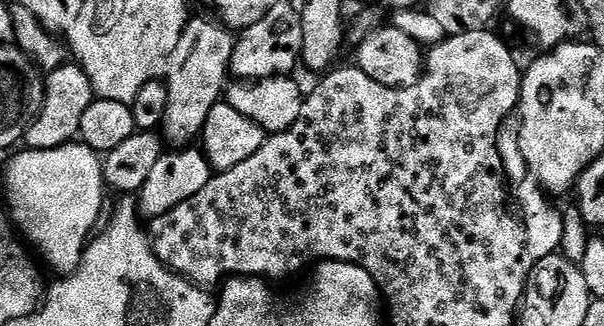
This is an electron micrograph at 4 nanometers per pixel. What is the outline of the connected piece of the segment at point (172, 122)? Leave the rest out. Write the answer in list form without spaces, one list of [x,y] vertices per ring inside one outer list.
[[[202,16],[195,20],[194,17],[187,19],[186,29],[180,34],[180,42],[176,42],[173,64],[164,80],[168,88],[164,136],[174,146],[189,145],[201,137],[204,122],[212,106],[223,99],[231,75],[230,63],[236,36],[225,24],[214,20],[205,20]]]

